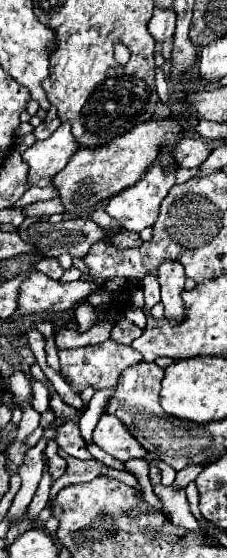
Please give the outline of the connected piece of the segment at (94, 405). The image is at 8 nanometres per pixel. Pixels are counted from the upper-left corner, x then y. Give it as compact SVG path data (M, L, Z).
M107 388L107 392L95 392L93 400L89 402L89 408L87 408L87 410L81 414L81 418L79 418L81 436L83 436L83 440L85 440L87 444L93 442L93 440L91 440L91 434L93 434L95 424L99 422L101 414L103 414L103 404L105 404L105 400L107 400L107 396L109 396L111 392L115 392L115 388Z

